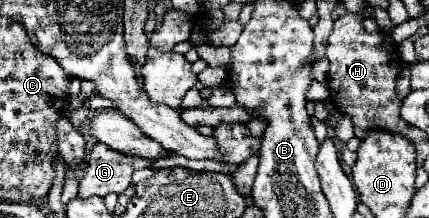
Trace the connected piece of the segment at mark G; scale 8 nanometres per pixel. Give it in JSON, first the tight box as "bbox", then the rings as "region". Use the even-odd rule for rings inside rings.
{"bbox":[80,143,152,197],"region":[[[94,143],[82,163],[80,197],[106,197],[108,193],[124,193],[132,183],[136,169],[152,167],[150,159],[126,157],[102,143]]]}

